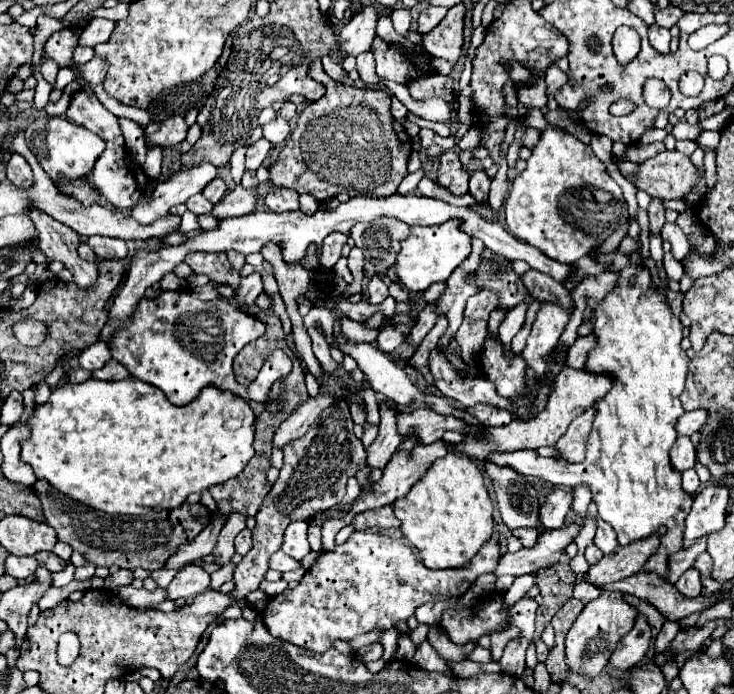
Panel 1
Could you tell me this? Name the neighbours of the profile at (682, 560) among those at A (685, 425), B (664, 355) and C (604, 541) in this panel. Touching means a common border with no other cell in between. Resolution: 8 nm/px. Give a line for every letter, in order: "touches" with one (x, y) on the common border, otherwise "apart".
A: apart
B: touches (667, 559)
C: apart

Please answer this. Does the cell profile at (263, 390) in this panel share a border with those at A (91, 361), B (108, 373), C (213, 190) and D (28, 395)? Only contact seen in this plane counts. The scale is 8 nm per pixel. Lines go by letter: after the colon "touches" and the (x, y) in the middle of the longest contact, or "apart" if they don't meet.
A: touches (109, 350)
B: touches (122, 365)
C: apart
D: apart

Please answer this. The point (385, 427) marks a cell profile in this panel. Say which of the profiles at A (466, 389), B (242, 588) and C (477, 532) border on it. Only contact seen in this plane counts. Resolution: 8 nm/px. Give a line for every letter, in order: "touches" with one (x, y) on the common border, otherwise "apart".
A: apart
B: touches (365, 458)
C: apart

